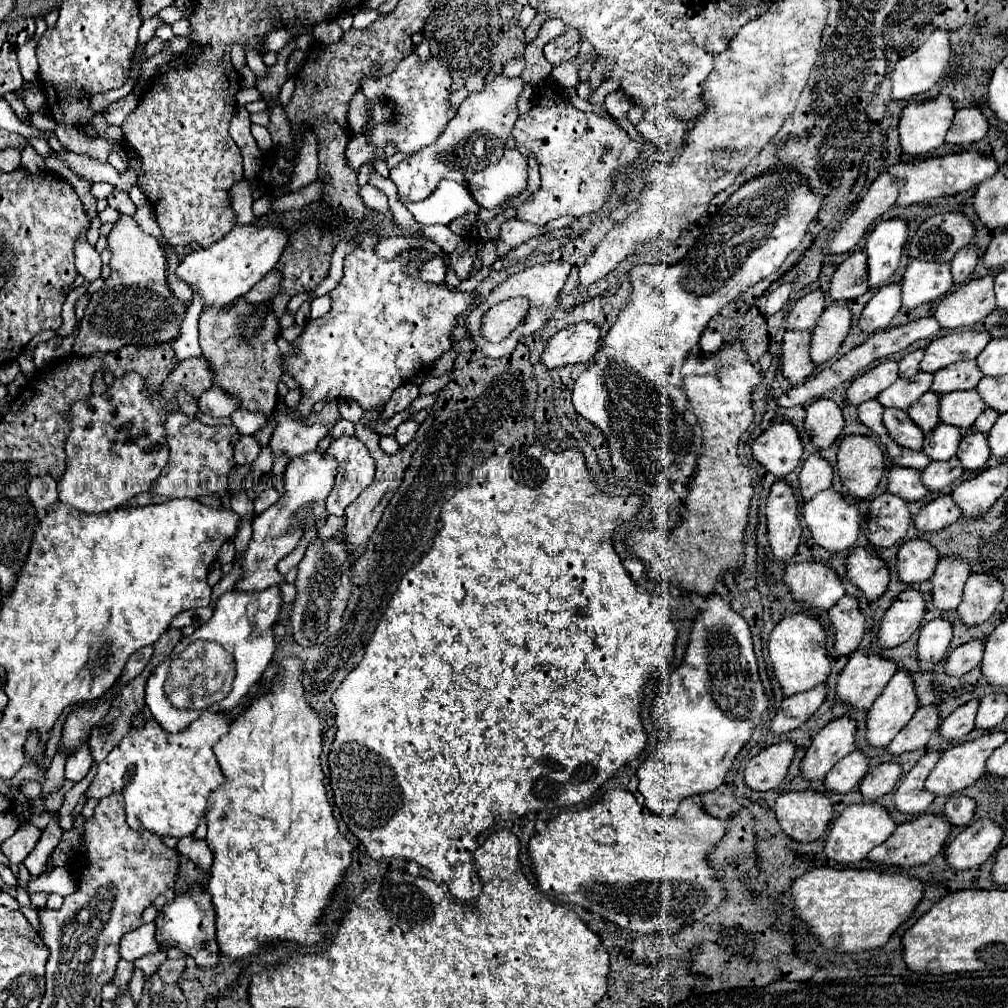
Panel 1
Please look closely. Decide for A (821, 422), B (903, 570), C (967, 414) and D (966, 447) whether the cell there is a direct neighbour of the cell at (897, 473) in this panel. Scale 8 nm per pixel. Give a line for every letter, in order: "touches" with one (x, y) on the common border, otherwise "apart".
A: apart
B: apart
C: apart
D: apart

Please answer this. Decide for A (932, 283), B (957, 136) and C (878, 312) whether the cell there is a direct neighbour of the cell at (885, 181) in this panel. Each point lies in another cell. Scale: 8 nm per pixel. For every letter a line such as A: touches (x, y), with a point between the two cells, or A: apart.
A: apart
B: apart
C: apart

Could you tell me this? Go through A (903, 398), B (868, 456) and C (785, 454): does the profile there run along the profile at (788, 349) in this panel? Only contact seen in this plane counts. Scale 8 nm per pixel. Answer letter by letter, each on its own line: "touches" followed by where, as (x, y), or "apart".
A: apart
B: apart
C: apart

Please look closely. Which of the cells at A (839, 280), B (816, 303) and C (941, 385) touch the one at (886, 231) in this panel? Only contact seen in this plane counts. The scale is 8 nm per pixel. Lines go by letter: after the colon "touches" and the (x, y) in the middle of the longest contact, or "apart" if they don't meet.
A: touches (866, 267)
B: apart
C: apart

